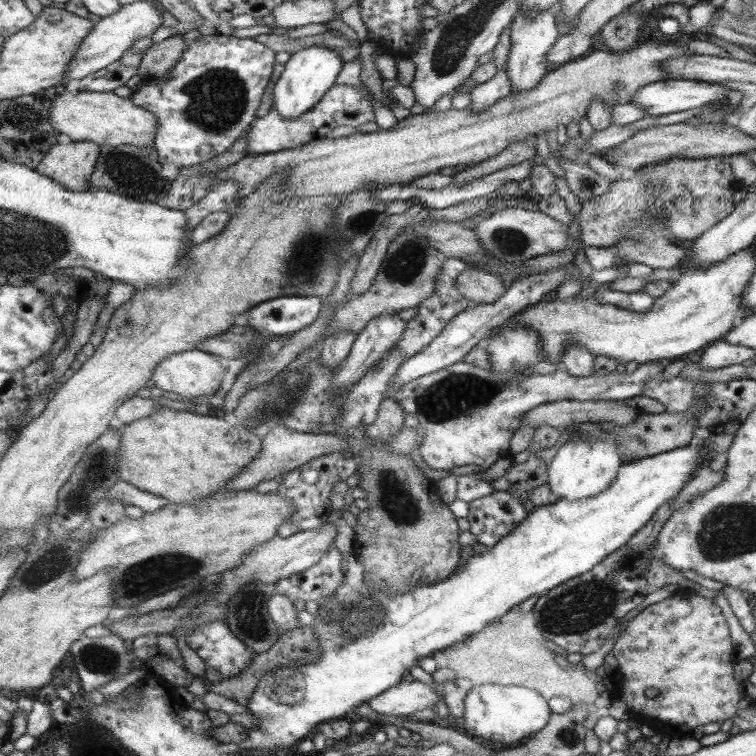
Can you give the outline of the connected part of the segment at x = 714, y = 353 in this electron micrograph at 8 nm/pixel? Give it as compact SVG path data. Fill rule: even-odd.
M725 340L712 344L702 353L699 364L702 368L724 368L733 364L742 364L744 360L755 358L755 351L744 346L733 346Z

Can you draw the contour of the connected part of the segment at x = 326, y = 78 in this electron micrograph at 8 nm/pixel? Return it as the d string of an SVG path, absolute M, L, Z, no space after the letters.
M312 46L290 56L276 85L274 85L273 108L282 118L298 118L304 112L317 106L340 74L344 60L340 53L330 48Z

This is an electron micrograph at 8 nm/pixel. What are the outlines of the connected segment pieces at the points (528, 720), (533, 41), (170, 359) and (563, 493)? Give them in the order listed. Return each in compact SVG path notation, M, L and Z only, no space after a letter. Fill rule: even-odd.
M500 684L472 685L465 699L465 714L460 730L474 735L483 743L492 742L501 748L522 745L530 737L537 735L551 720L552 710L536 690L520 686Z
M520 8L518 16L514 18L514 22L512 22L510 27L511 48L506 63L506 71L510 82L512 82L511 94L516 94L516 92L522 92L522 90L528 90L532 87L536 88L538 82L542 82L542 78L551 70L545 56L552 49L560 35L556 27L556 21L551 10L540 12L536 16L528 16Z
M197 349L184 351L166 356L166 359L158 363L151 385L155 385L166 392L176 392L180 396L190 398L203 394L210 395L218 389L221 390L220 386L227 371L212 353Z
M572 440L562 445L549 467L547 486L560 499L578 500L598 496L617 481L622 464L619 450L606 440Z

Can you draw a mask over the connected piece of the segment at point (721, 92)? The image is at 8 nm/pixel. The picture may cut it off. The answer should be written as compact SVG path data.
M664 78L638 90L633 102L638 104L646 115L664 116L673 112L701 108L701 106L724 99L729 92L730 89L724 84Z

